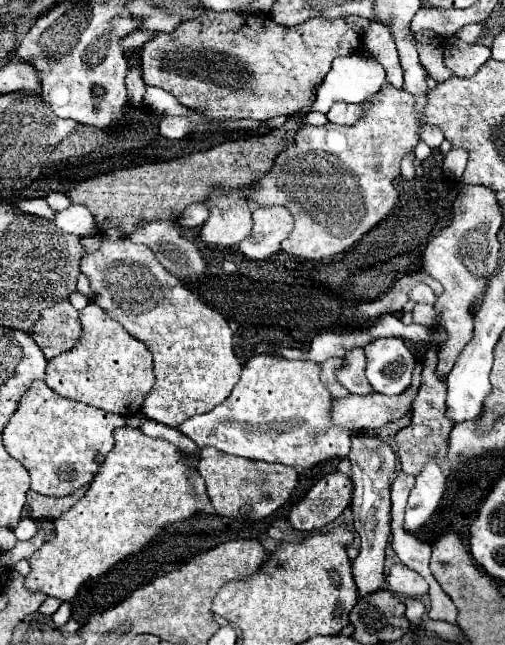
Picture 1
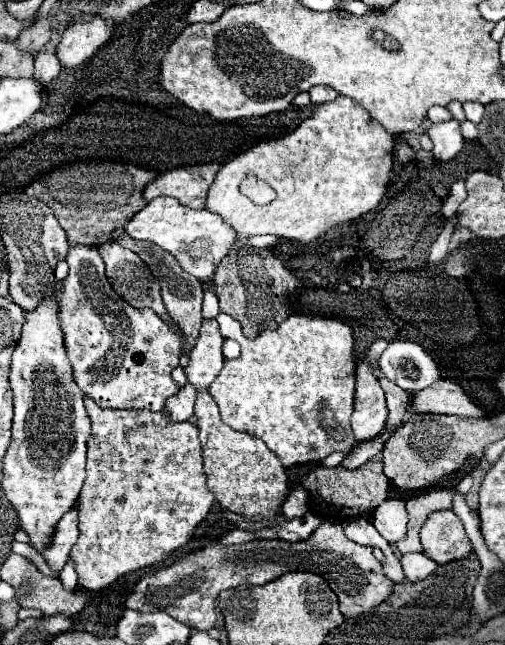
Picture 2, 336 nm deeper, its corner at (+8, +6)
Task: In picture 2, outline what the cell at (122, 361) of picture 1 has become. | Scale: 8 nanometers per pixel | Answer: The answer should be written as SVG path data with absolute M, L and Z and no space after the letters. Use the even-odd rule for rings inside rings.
M84 244L72 246L66 262L70 266L70 272L62 282L62 290L58 292L58 318L78 388L102 408L162 410L166 398L174 396L180 390L180 386L172 380L172 370L180 362L180 338L154 312L132 308L110 288L98 248Z

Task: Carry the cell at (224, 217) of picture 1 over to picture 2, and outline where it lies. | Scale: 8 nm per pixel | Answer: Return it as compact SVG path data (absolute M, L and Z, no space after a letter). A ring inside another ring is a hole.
M196 164L168 170L146 186L144 198L150 202L158 196L172 196L188 208L202 210L206 208L206 194L218 170L218 164Z

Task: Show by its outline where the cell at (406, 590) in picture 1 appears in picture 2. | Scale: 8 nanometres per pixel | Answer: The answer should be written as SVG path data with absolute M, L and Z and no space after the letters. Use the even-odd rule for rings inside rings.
M412 552L412 554L404 554L400 558L400 564L402 564L402 570L404 570L404 576L410 580L410 582L420 582L424 580L428 574L432 574L436 570L436 562L430 560L426 554L418 554L418 552Z

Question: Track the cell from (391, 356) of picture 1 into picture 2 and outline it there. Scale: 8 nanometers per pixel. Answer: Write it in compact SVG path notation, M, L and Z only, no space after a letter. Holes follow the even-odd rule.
M390 342L380 356L380 368L388 380L406 392L432 386L440 378L436 362L416 342Z

